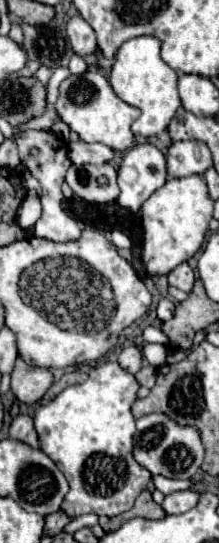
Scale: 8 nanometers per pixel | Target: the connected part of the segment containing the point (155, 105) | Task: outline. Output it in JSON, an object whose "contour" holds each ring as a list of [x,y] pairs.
{"contour":[[[150,35],[134,37],[120,47],[120,51],[114,57],[110,85],[114,87],[114,93],[122,101],[142,111],[140,117],[132,123],[132,133],[136,137],[154,137],[166,131],[174,113],[182,105],[176,89],[176,79],[178,79],[176,71],[172,71],[160,59],[160,41],[156,37],[150,37]]]}

